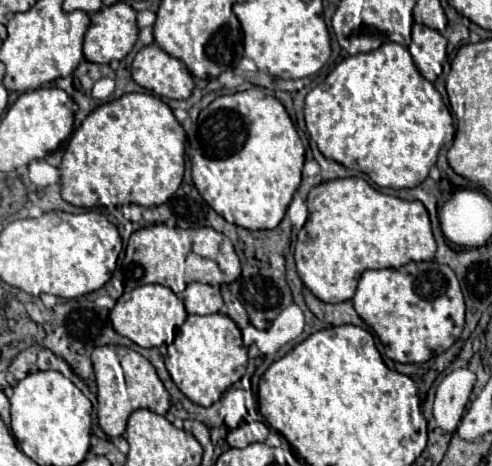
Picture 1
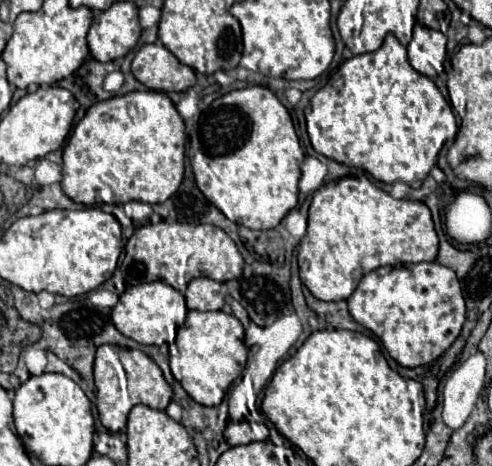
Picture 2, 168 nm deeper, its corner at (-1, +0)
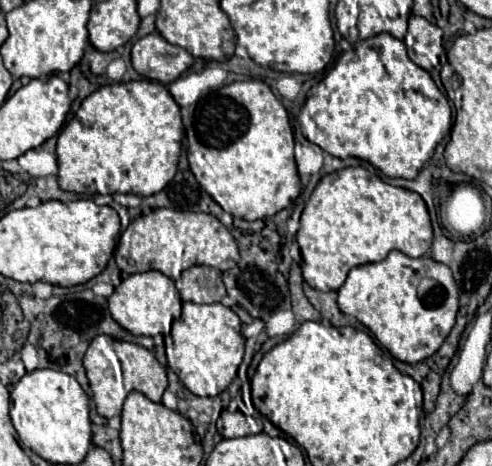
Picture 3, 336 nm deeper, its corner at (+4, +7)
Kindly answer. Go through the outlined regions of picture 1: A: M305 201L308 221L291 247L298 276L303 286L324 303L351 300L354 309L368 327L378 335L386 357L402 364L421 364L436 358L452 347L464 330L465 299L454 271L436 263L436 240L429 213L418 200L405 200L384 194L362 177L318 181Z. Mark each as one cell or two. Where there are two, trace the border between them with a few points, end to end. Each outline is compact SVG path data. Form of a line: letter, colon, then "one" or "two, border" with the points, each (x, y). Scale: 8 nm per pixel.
A: two, border (433, 261), (410, 261), (395, 268), (367, 269), (359, 277), (351, 300)

